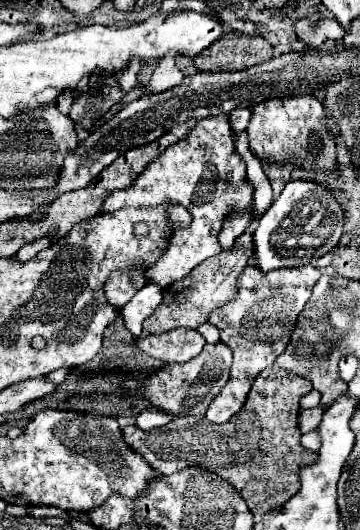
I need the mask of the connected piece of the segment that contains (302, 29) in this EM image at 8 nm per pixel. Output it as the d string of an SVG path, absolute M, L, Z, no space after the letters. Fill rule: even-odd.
M300 18L294 22L294 30L298 34L300 40L304 40L304 44L308 46L318 46L328 38L342 38L344 36L344 28L334 20L334 18L326 18L324 22L314 22L308 18Z

